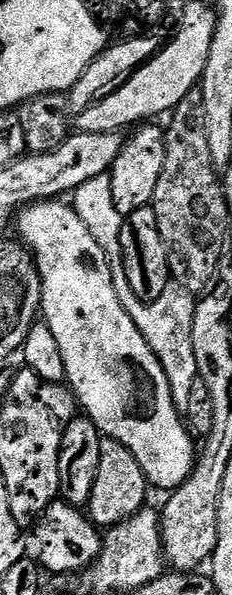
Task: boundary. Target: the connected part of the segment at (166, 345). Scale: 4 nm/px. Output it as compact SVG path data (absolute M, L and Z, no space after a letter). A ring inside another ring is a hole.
M109 174L91 177L91 181L83 181L79 189L72 192L71 206L77 215L91 229L91 237L99 241L99 249L107 257L111 265L111 281L115 281L115 293L119 293L119 301L123 309L135 321L139 333L147 341L159 357L159 365L163 365L163 373L167 373L167 381L171 385L173 400L178 409L183 409L187 405L187 400L191 397L191 385L199 377L197 374L197 362L195 361L195 341L193 340L193 326L195 325L195 309L198 300L190 295L188 291L180 289L170 289L163 293L155 301L145 303L131 289L127 281L125 272L125 262L121 259L121 230L125 224L125 216L115 209L115 197L111 197L111 177Z

